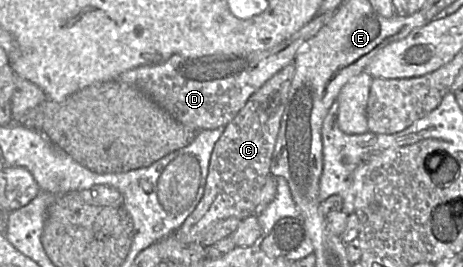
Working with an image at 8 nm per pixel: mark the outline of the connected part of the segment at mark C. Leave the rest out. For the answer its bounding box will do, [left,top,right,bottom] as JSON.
[173,63,294,243]

